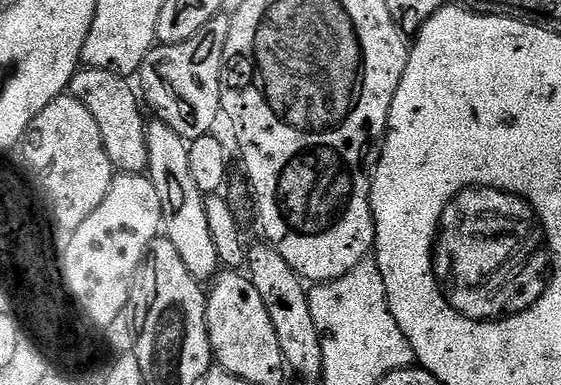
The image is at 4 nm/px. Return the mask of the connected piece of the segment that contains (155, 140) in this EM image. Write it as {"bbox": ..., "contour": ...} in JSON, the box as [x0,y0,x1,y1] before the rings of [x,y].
{"bbox":[147,121,221,281],"contour":[[[161,121],[153,122],[147,124],[150,149],[148,171],[154,189],[158,189],[158,197],[162,201],[163,234],[170,245],[178,249],[178,257],[182,257],[186,269],[190,269],[195,279],[211,281],[221,270],[220,258],[218,248],[214,246],[214,236],[210,233],[210,221],[206,221],[206,196],[198,189],[194,173],[190,173],[188,143],[170,125]]]}

